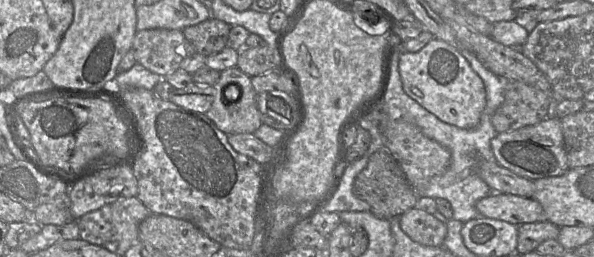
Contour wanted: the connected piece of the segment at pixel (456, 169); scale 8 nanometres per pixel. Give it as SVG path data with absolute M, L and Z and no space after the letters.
M466 48L460 49L459 52L466 58L472 69L482 78L486 89L486 106L476 128L467 130L447 124L438 119L434 114L427 111L405 93L399 72L400 49L395 52L392 59L390 79L384 103L385 111L392 119L404 120L416 125L425 136L438 142L449 150L451 153L450 165L443 174L431 179L423 196L433 199L446 199L451 204L453 219L465 223L469 220L482 217L477 211L475 205L479 200L492 194L492 190L477 174L477 167L481 160L489 162L496 161L491 149L491 140L498 134L498 132L493 127L491 118L496 109L504 101L506 82L510 79L499 77L494 74Z

